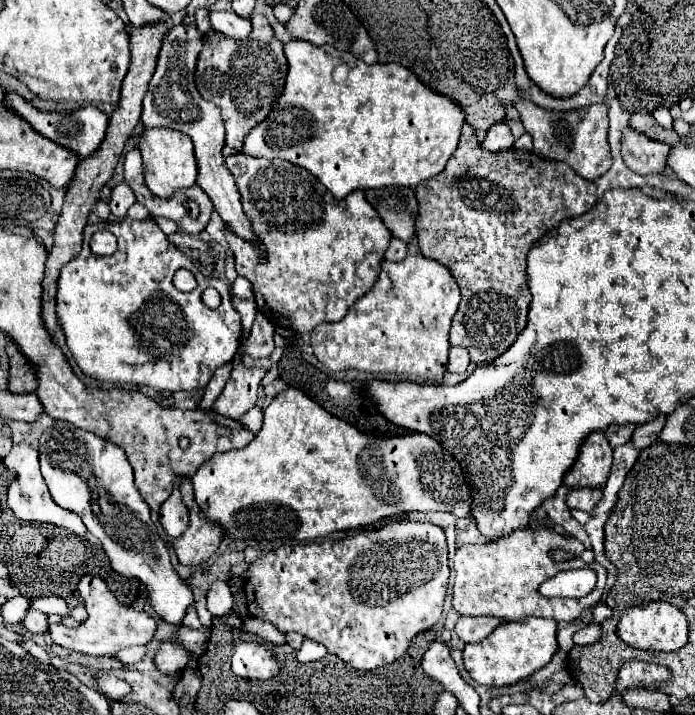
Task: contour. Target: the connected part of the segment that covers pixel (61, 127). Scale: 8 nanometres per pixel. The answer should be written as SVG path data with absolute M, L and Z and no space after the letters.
M5 90L5 104L7 104L5 108L9 108L13 114L25 118L25 122L29 122L33 130L37 130L45 138L49 138L49 140L53 140L53 142L57 142L65 148L71 148L73 152L77 152L79 158L85 158L85 156L93 154L105 138L109 116L95 106L85 106L85 108L79 108L71 114L67 114L67 112L43 112L43 110L37 110L31 102L21 98L19 94L9 92L9 90Z

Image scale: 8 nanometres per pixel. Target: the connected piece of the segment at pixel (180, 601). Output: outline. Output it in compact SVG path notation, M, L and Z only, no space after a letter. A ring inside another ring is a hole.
M53 422L43 434L41 434L41 442L39 442L39 462L41 462L41 474L49 486L49 492L53 496L53 500L65 508L71 510L75 514L81 516L85 528L101 540L101 546L109 558L111 568L121 574L121 576L129 576L129 578L137 578L143 586L145 586L145 598L151 604L153 612L167 624L173 626L181 626L187 608L193 604L193 592L189 588L189 584L185 580L179 578L179 574L175 572L175 568L171 566L169 560L169 552L165 542L157 536L155 524L149 518L149 506L145 504L145 500L141 498L141 494L137 492L135 484L133 484L133 470L131 464L127 462L125 452L107 442L101 440L99 436L75 428L69 422Z

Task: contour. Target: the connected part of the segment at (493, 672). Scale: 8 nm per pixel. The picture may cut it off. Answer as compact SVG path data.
M525 618L521 622L503 622L485 640L467 644L463 650L465 670L477 684L507 688L527 680L533 672L549 664L557 652L557 622L551 618Z

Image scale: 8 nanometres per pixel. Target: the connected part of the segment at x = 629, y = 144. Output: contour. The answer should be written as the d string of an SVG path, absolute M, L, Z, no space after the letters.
M623 128L621 136L621 156L625 158L627 168L633 168L637 174L659 174L663 172L665 154L671 146L649 140L645 134L637 132L635 128Z

